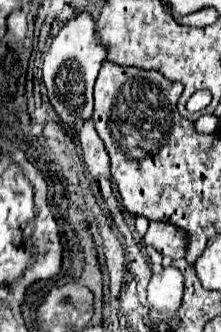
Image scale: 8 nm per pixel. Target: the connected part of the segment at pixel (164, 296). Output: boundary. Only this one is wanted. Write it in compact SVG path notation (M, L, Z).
M165 267L159 275L153 275L147 287L147 305L157 311L177 311L183 297L183 275Z

